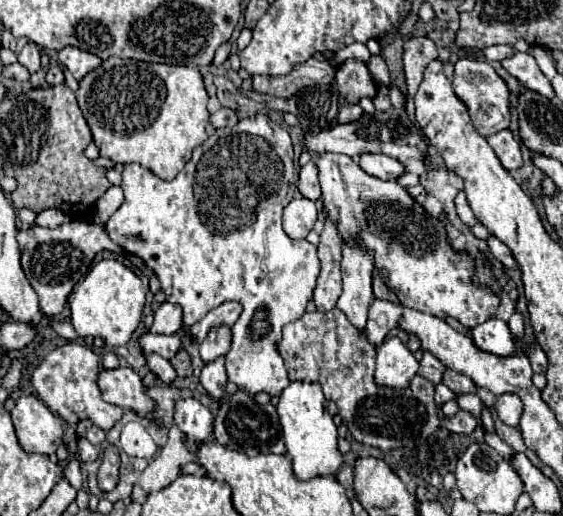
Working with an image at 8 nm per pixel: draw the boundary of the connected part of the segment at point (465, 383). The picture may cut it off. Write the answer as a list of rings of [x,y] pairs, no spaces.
[[[446,369],[444,373],[444,385],[448,385],[456,395],[460,393],[476,393],[476,385],[470,377],[466,375],[460,375],[460,373],[454,373],[452,369]]]

